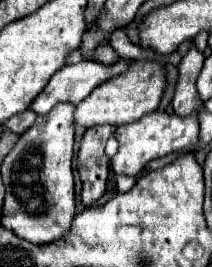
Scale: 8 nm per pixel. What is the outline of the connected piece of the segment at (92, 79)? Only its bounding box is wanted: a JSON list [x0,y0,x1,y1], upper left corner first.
[30,61,132,115]

